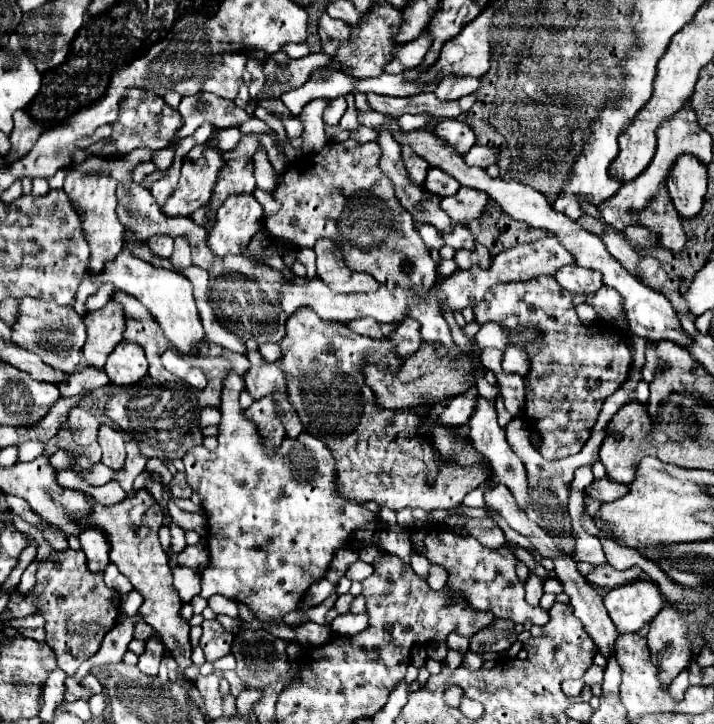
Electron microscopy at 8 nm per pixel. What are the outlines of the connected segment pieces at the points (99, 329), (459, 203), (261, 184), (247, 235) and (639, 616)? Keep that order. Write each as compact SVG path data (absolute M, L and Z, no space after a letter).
M108 302L104 308L84 316L88 326L88 338L82 348L86 362L92 368L104 368L108 354L122 342L124 312L116 302Z
M462 186L456 194L444 196L440 206L446 210L452 224L466 224L468 220L474 220L482 214L486 200L488 196L484 192Z
M262 146L254 155L254 175L256 186L262 190L272 190L277 186L278 174L273 169L265 148Z
M252 194L228 196L208 230L208 246L216 256L240 254L252 236L262 230L264 210Z
M636 580L610 590L604 606L618 632L638 632L662 610L664 596L654 582Z

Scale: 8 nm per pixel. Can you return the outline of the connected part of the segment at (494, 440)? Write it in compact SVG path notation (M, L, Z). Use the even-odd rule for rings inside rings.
M478 396L478 408L474 408L474 416L470 416L468 426L470 426L468 438L474 444L474 448L490 462L496 482L506 484L508 490L512 492L512 496L516 498L518 508L526 510L530 506L530 490L528 490L528 482L526 482L526 470L524 470L520 458L510 450L510 446L506 442L506 434L504 434L504 430L496 422L496 408L492 406L490 400Z

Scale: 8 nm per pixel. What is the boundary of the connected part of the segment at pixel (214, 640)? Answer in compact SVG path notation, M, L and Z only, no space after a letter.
M204 620L202 622L202 638L200 646L204 650L204 656L208 662L216 662L218 658L230 654L234 634L226 632L218 620Z

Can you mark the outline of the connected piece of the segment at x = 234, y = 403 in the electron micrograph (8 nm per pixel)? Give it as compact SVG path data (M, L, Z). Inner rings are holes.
M226 376L222 388L222 420L218 430L218 448L214 452L204 446L192 448L182 458L186 466L186 480L192 490L202 498L202 508L208 518L208 550L210 562L202 570L202 598L222 594L230 600L238 600L254 610L256 618L264 622L278 622L296 610L304 598L304 592L318 580L322 580L330 568L332 556L338 548L348 546L352 534L360 524L378 522L375 514L362 502L346 500L338 496L334 478L334 456L318 436L302 432L298 438L284 438L276 452L268 452L264 438L260 436L254 422L246 420L240 408L240 392L244 380L240 376Z

